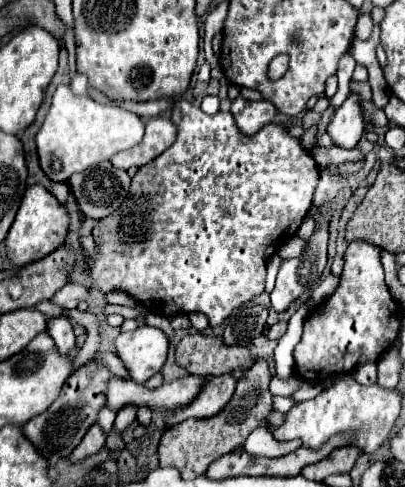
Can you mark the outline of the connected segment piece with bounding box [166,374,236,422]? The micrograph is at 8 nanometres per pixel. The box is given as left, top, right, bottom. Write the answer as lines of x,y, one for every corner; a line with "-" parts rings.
232,374
216,376
214,382
210,382
210,390
206,390
206,394
198,398
198,402
192,402
190,406
186,406
186,410
174,410
174,414
170,414
166,422
184,422
188,418
198,418
198,420
212,418
230,402
234,388
236,380

